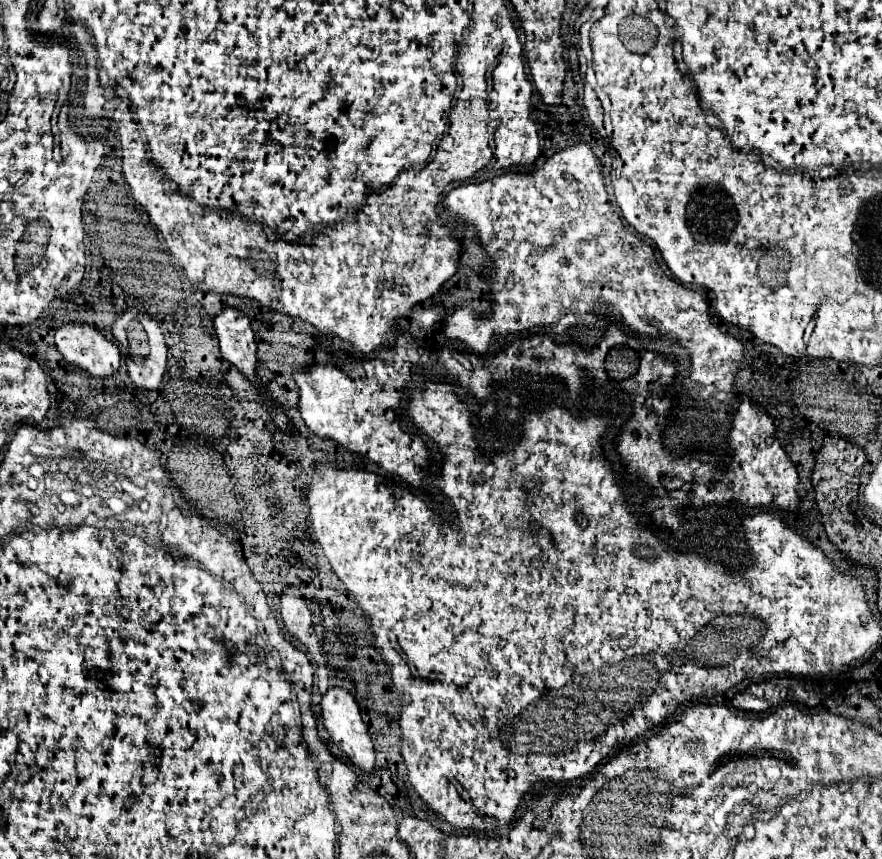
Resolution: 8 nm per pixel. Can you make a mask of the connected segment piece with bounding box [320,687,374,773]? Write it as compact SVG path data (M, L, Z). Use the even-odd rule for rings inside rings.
M330 687L326 691L326 695L322 697L322 719L324 719L324 727L330 733L334 745L344 751L350 761L362 771L362 773L372 773L374 771L374 745L372 739L368 735L368 727L362 721L358 703L354 699L354 695L350 695L346 689L342 687Z

